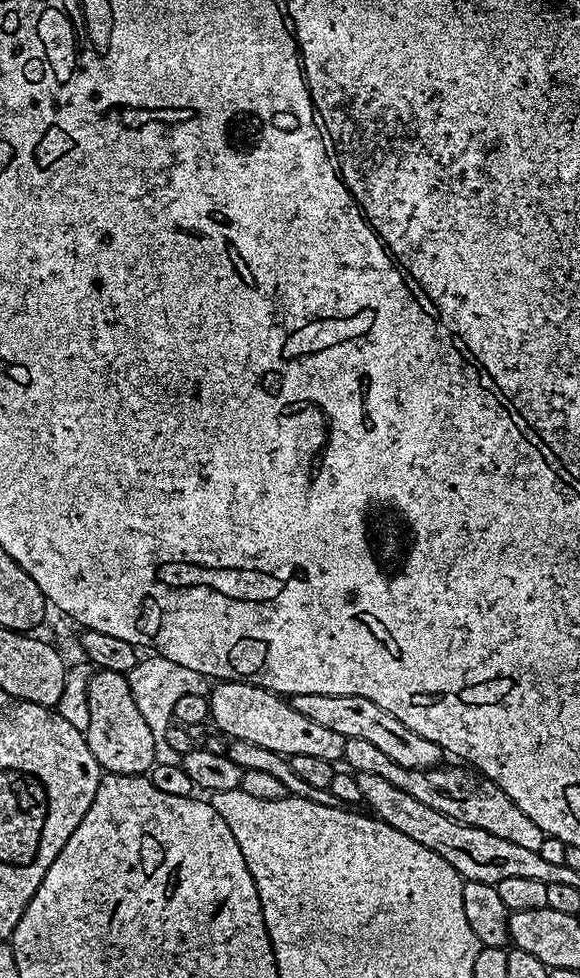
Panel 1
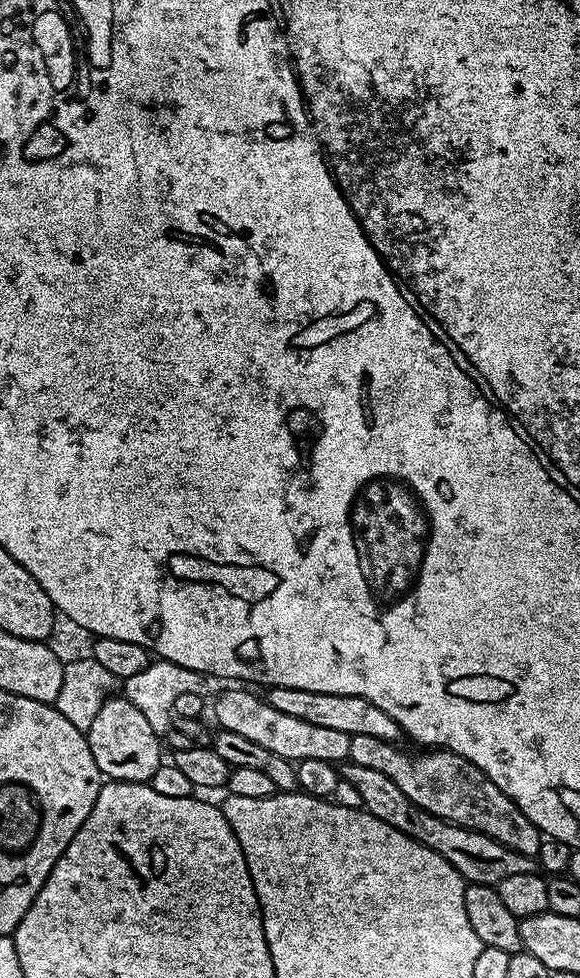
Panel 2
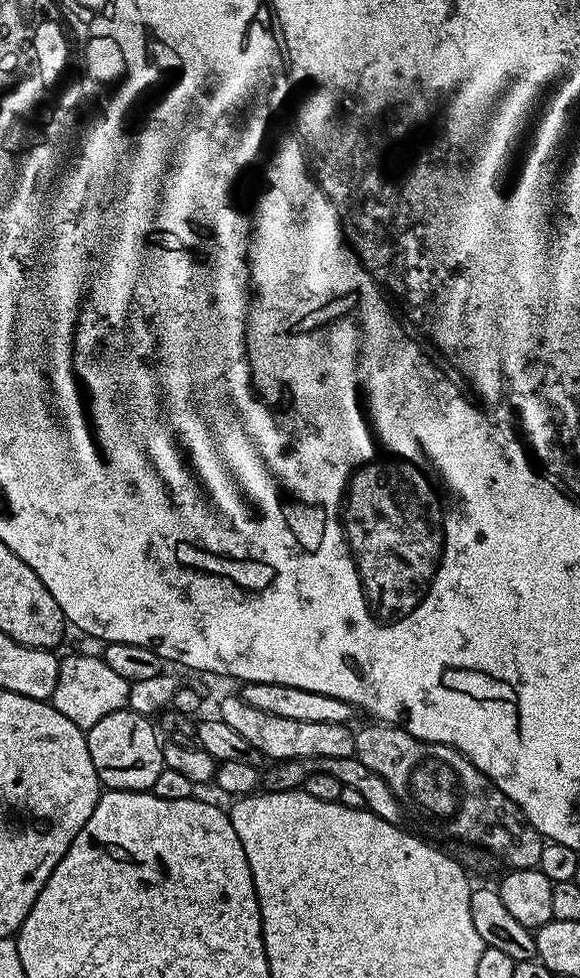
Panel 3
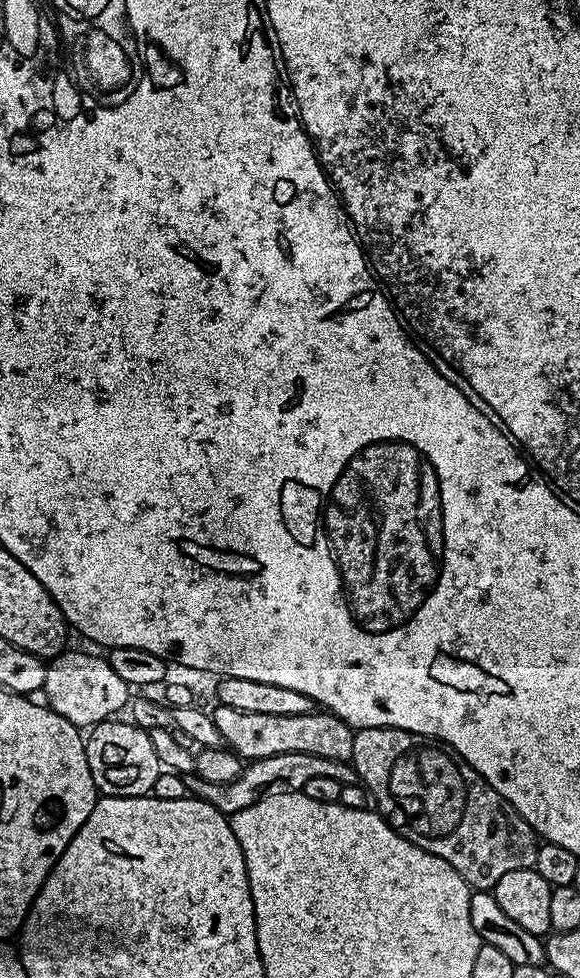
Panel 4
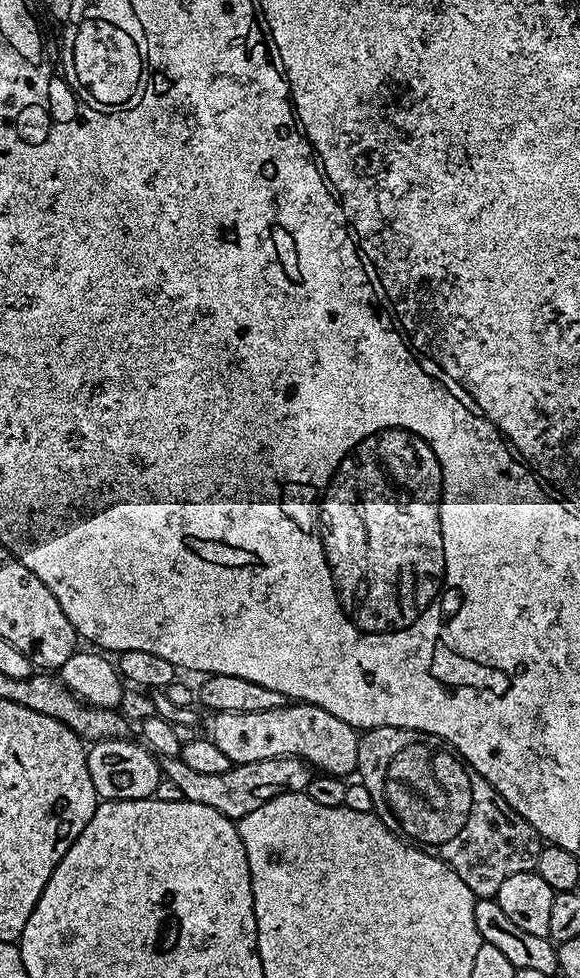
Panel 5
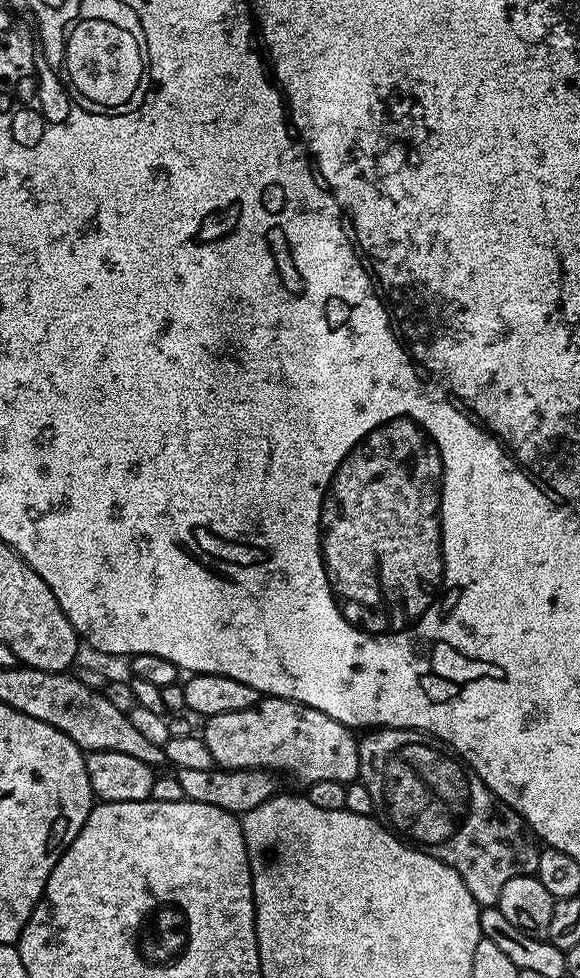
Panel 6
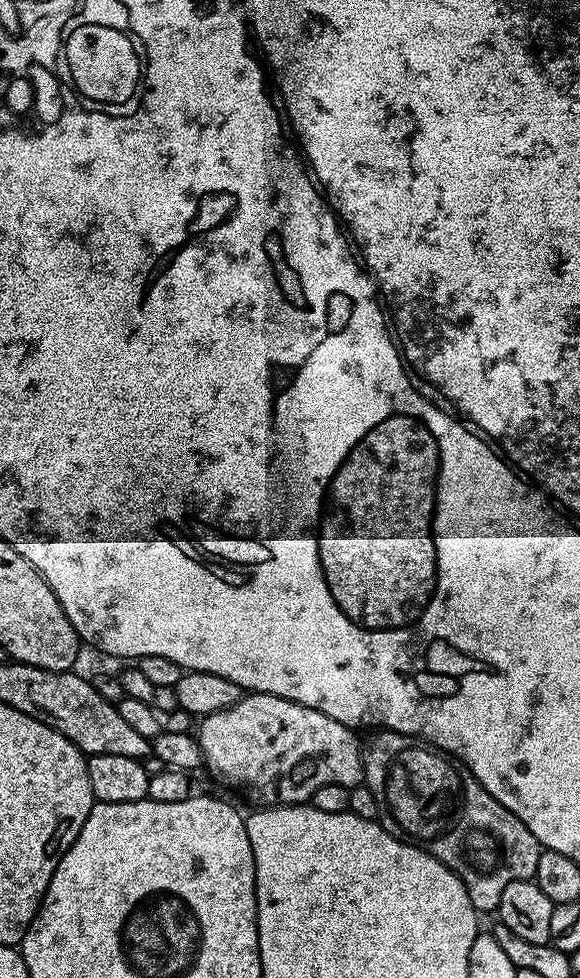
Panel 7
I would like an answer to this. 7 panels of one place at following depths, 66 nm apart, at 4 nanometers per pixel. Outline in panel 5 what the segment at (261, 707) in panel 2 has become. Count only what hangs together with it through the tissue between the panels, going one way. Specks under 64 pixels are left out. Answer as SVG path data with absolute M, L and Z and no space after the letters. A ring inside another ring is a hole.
M290 702L285 708L274 710L258 710L257 712L218 712L211 717L212 732L210 738L226 758L232 760L233 765L246 762L258 762L262 758L278 758L279 756L296 756L299 760L307 760L313 769L329 776L348 778L356 772L358 762L358 742L360 736L357 729L351 728L342 718L334 718L317 704Z

